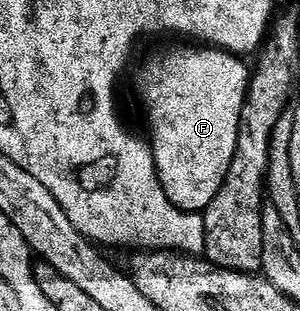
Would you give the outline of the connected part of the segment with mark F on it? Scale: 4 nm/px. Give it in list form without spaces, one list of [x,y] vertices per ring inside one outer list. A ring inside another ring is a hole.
[[[192,46],[196,48],[172,48],[163,56],[162,53],[156,52],[153,56],[148,56],[144,60],[144,65],[140,68],[140,96],[144,99],[144,108],[148,111],[148,128],[152,131],[150,143],[156,169],[160,175],[162,186],[166,190],[166,198],[174,207],[182,209],[184,212],[203,213],[205,208],[214,202],[218,190],[222,190],[222,182],[230,170],[230,162],[234,162],[234,150],[238,146],[238,122],[242,114],[244,99],[248,93],[248,81],[250,79],[249,65],[244,65],[239,55],[231,52],[225,52],[223,48],[214,48],[211,46]]]

